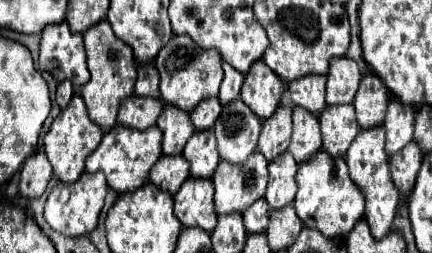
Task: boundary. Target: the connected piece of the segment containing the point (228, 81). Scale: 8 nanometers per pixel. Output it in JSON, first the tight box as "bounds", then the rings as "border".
{"bounds":[219,62,243,106],"border":[[[223,62],[223,84],[221,84],[221,90],[219,90],[219,102],[223,106],[227,106],[231,100],[239,98],[241,84],[243,84],[243,74],[237,72],[231,64]]]}

